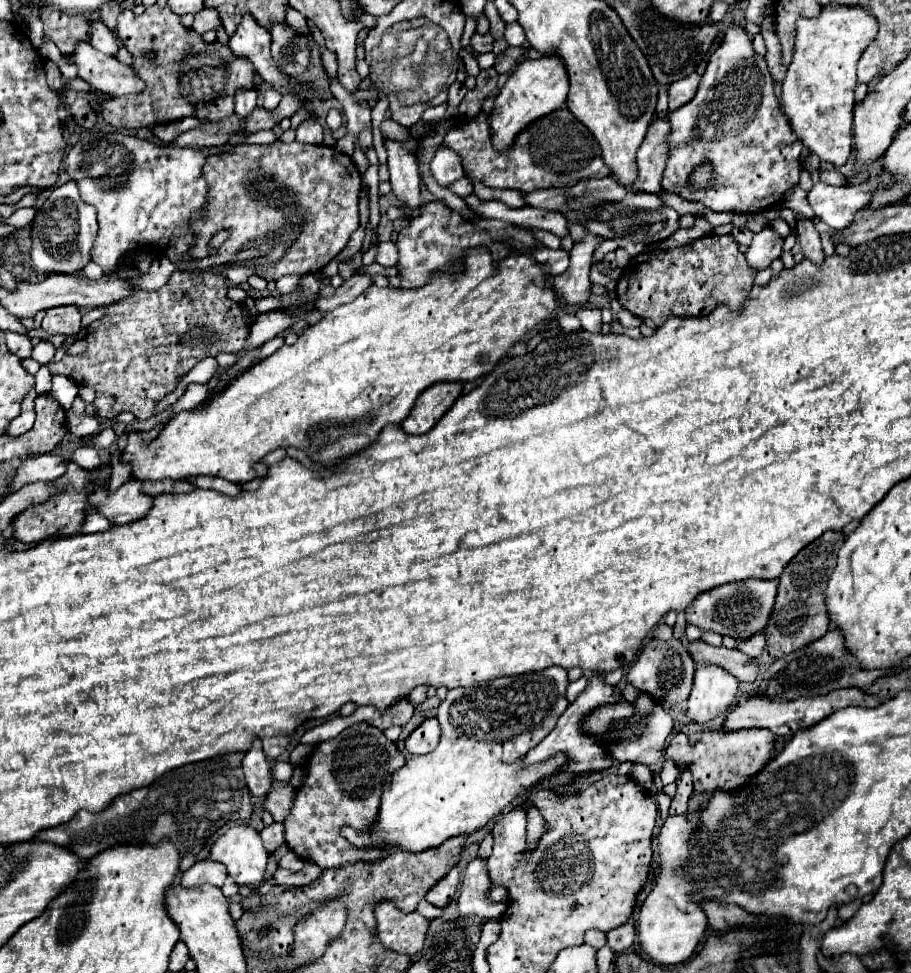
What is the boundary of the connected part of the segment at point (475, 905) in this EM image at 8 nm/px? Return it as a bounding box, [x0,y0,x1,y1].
[456,854,506,920]

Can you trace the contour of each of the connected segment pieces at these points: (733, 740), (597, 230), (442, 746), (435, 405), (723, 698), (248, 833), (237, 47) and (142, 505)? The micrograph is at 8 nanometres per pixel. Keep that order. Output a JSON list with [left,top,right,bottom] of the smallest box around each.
[[666,728,774,794],[524,176,676,250],[342,666,568,852],[400,382,462,434],[688,664,738,724],[210,826,268,886],[228,16,288,88],[96,480,152,524]]

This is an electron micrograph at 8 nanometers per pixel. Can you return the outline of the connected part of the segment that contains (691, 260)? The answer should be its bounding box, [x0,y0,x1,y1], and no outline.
[616,234,754,326]

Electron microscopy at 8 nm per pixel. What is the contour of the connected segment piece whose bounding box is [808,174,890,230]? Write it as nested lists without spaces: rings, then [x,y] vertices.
[[[880,174],[864,184],[848,186],[828,186],[820,182],[808,192],[808,202],[822,222],[840,230],[854,220],[854,214],[860,208],[870,204],[874,188],[882,182],[888,182],[888,178],[888,174]]]

